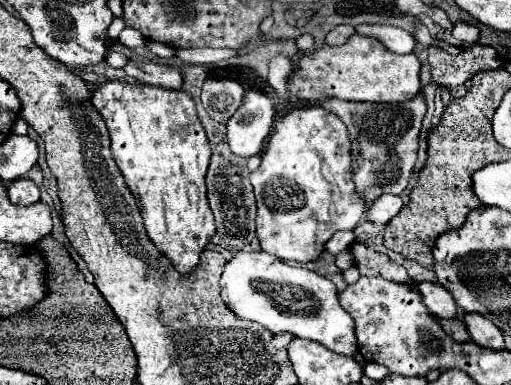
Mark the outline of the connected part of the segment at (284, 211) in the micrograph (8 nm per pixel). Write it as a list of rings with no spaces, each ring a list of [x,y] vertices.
[[[321,105],[291,109],[273,125],[261,165],[251,173],[257,199],[257,239],[261,249],[285,261],[317,261],[325,243],[343,229],[355,229],[367,205],[355,193],[351,139],[345,123]]]

